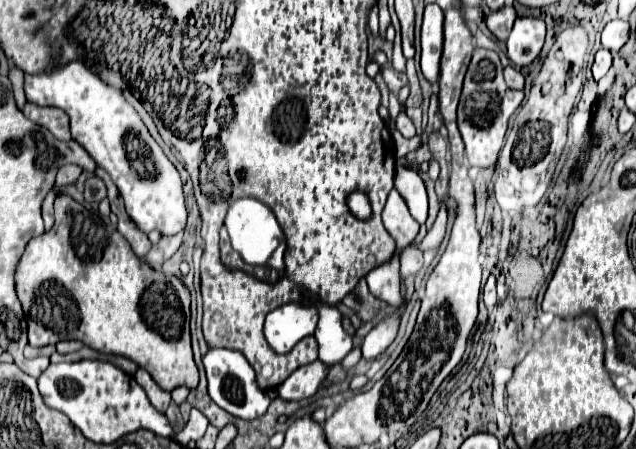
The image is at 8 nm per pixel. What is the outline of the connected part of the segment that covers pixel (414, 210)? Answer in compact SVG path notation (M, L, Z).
M396 165L394 188L404 198L411 216L425 224L428 216L428 196L421 176L414 170Z

